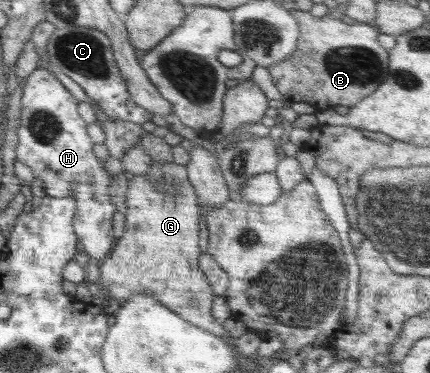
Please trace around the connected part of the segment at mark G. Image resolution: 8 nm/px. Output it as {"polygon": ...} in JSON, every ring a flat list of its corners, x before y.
{"polygon":[[151,161,146,172,134,175,128,180,126,191,126,210,123,212,126,218,126,232,117,239,112,254,106,257,99,267,98,285,104,291,106,297,113,297,120,304,127,301,134,292,154,296,163,305,172,309,182,318,208,329,216,336,232,339,230,333,224,330,220,323,216,322,210,314,212,308,212,288,209,278,200,269,200,259,203,252,199,244,199,219,200,206,197,204,197,193,193,183,189,180,188,169,184,165,173,162]]}

